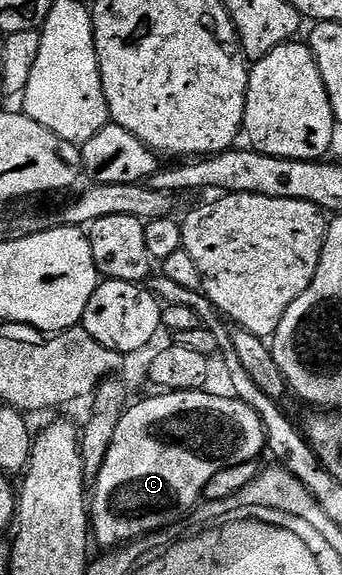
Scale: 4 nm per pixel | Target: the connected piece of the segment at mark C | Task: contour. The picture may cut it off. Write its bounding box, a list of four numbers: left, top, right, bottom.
[89,390,267,550]

